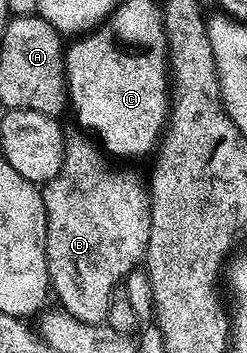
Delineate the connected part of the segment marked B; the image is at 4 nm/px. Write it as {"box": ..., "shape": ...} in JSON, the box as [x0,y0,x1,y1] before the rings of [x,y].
{"box":[41,131,151,324],"shape":[[[68,131],[63,142],[61,170],[41,188],[47,215],[45,250],[53,296],[60,300],[56,301],[63,311],[81,322],[101,324],[107,319],[116,288],[131,271],[144,263],[151,233],[151,205],[144,181],[142,184],[131,172],[103,172],[100,149],[94,143],[91,145],[82,131],[74,131]]]}

